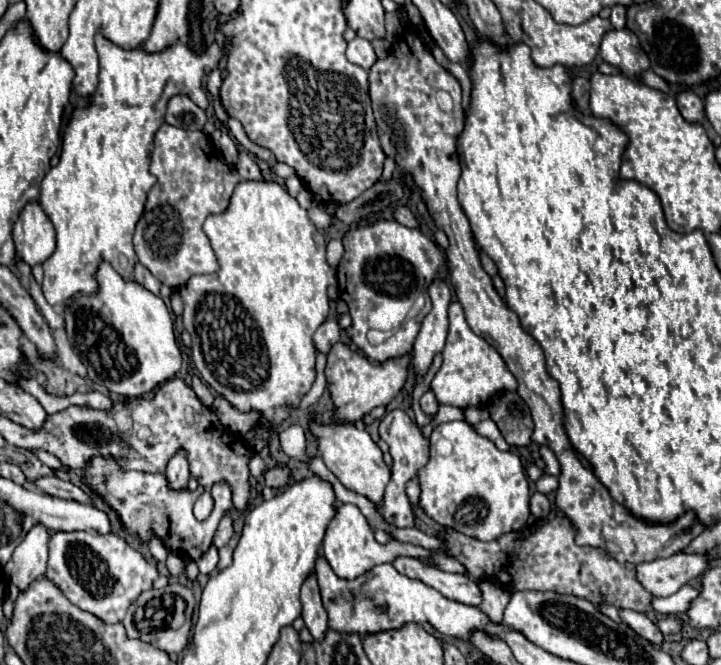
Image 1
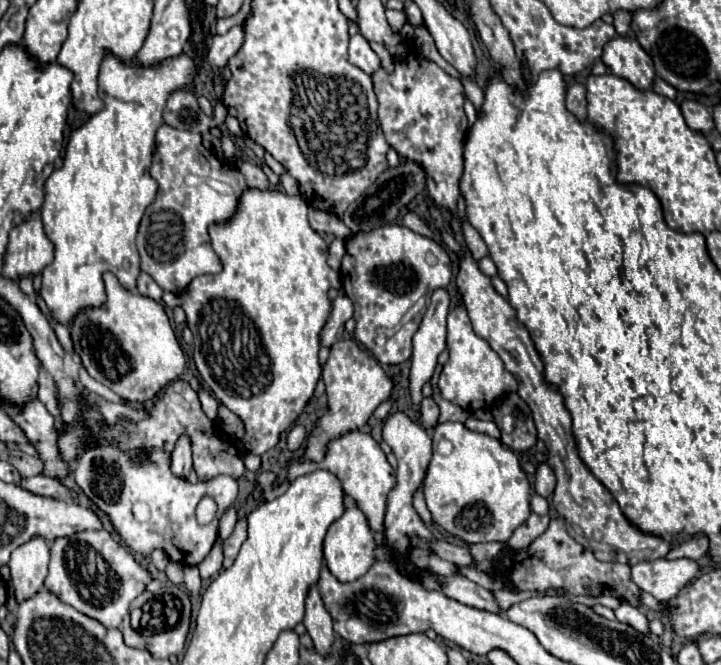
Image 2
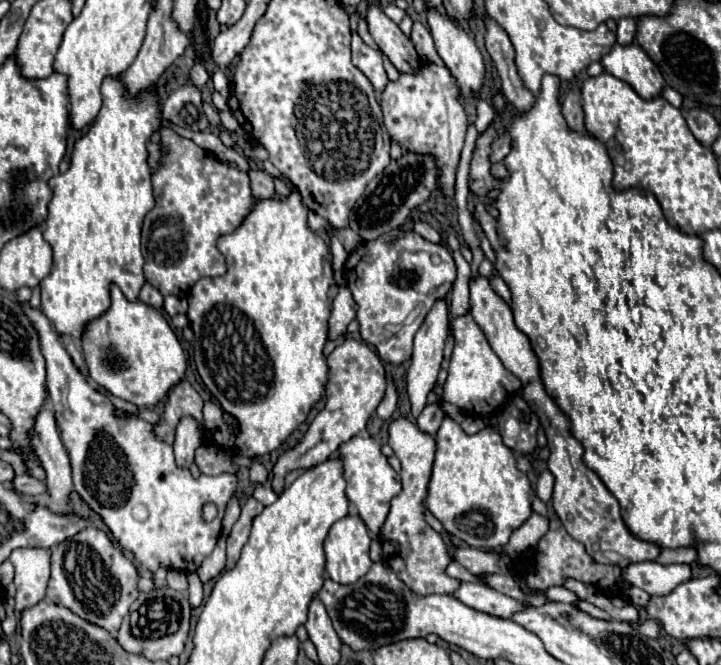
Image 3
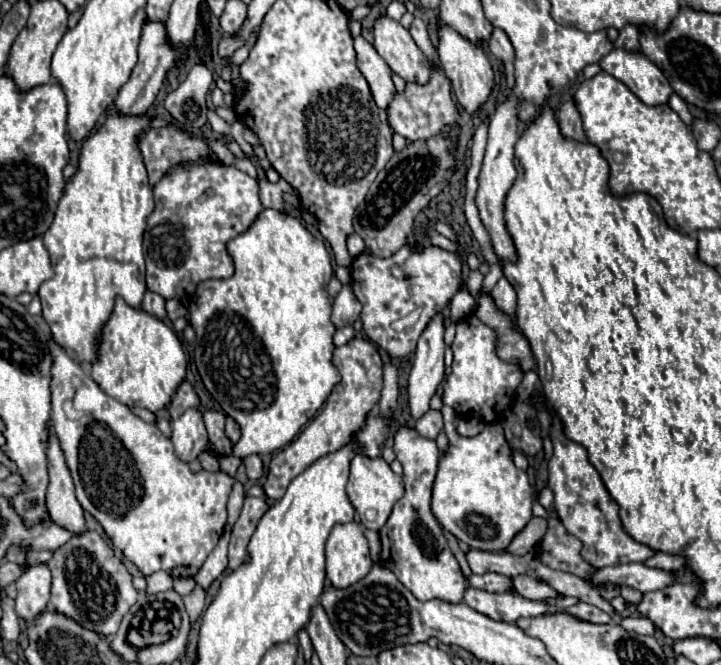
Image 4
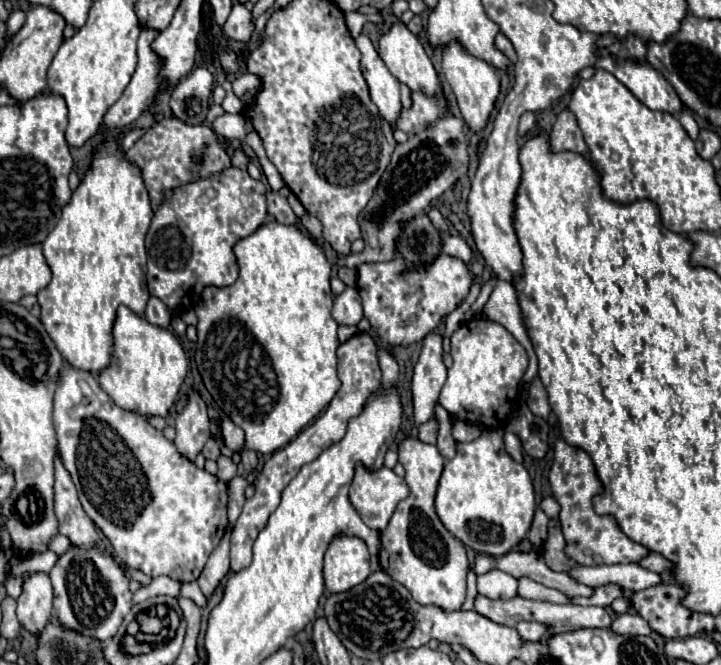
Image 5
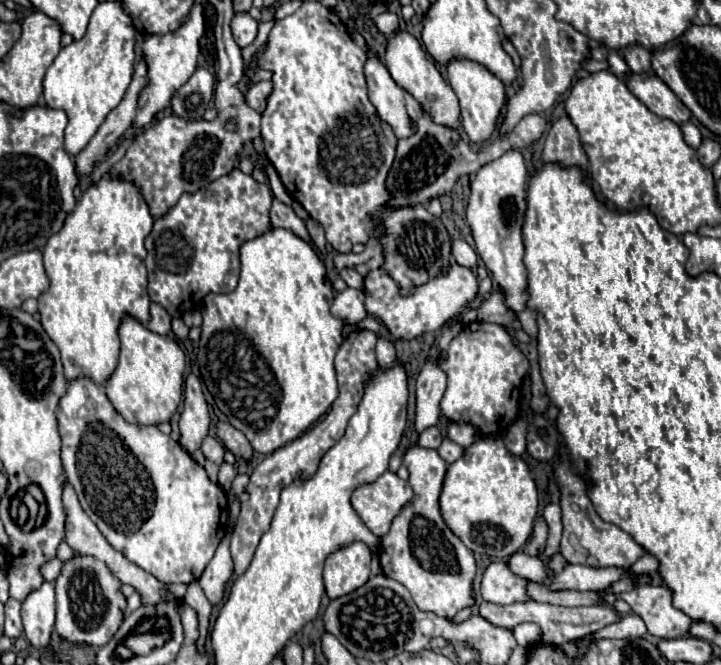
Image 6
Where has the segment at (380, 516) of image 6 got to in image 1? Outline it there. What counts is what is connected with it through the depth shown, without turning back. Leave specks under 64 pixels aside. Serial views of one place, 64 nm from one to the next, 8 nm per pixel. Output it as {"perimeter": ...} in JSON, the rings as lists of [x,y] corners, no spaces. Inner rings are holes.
{"perimeter":[[[310,424],[310,428],[318,438],[318,450],[322,454],[326,468],[344,484],[344,488],[368,498],[380,510],[392,470],[390,466],[386,466],[382,450],[376,446],[370,434],[354,424],[326,424],[326,426]]]}

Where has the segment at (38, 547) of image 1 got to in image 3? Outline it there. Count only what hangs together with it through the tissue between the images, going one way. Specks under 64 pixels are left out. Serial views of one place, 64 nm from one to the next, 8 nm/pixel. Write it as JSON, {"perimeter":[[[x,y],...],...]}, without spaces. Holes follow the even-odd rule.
{"perimeter":[[[16,548],[10,554],[16,568],[16,612],[36,606],[46,598],[50,580],[50,552],[40,548]]]}

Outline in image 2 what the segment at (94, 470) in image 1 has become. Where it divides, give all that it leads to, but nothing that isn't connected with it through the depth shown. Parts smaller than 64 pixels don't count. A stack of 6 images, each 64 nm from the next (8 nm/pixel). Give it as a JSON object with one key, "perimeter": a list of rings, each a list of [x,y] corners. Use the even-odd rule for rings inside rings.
{"perimeter":[[[92,434],[92,438],[84,442],[84,450],[76,456],[74,478],[80,490],[106,512],[114,530],[134,552],[150,558],[154,550],[162,550],[172,562],[198,566],[218,538],[220,516],[236,502],[238,482],[232,476],[216,476],[192,484],[170,470],[170,458],[170,452],[162,448],[140,446],[120,450],[114,438]],[[204,496],[214,498],[218,514],[210,524],[200,526],[196,520],[196,506]]]}

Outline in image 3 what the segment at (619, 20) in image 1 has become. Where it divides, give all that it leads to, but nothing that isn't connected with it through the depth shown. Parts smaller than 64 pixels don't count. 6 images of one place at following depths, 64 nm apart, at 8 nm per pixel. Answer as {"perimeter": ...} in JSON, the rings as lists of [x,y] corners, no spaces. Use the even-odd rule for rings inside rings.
{"perimeter":[[[624,18],[618,22],[618,44],[628,46],[634,42],[634,34],[636,34],[636,20],[634,18]]]}

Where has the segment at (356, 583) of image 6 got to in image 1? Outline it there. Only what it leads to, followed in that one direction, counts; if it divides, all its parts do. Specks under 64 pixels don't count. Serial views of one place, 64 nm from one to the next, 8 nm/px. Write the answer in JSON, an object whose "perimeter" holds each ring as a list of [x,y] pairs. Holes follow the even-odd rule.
{"perimeter":[[[340,504],[336,516],[332,518],[332,522],[326,528],[326,536],[322,542],[322,550],[324,550],[324,558],[328,560],[328,564],[332,566],[334,574],[344,578],[344,580],[354,580],[358,576],[362,576],[364,572],[368,572],[368,568],[376,566],[376,564],[384,564],[384,562],[392,562],[398,556],[412,556],[412,558],[432,558],[442,570],[446,572],[456,572],[456,574],[468,574],[466,568],[456,560],[456,558],[446,558],[446,556],[438,556],[436,552],[428,552],[424,548],[412,546],[412,544],[404,544],[398,540],[390,540],[388,544],[378,544],[374,540],[374,532],[372,526],[368,524],[368,520],[364,518],[364,514],[360,512],[358,506],[354,504]]]}

